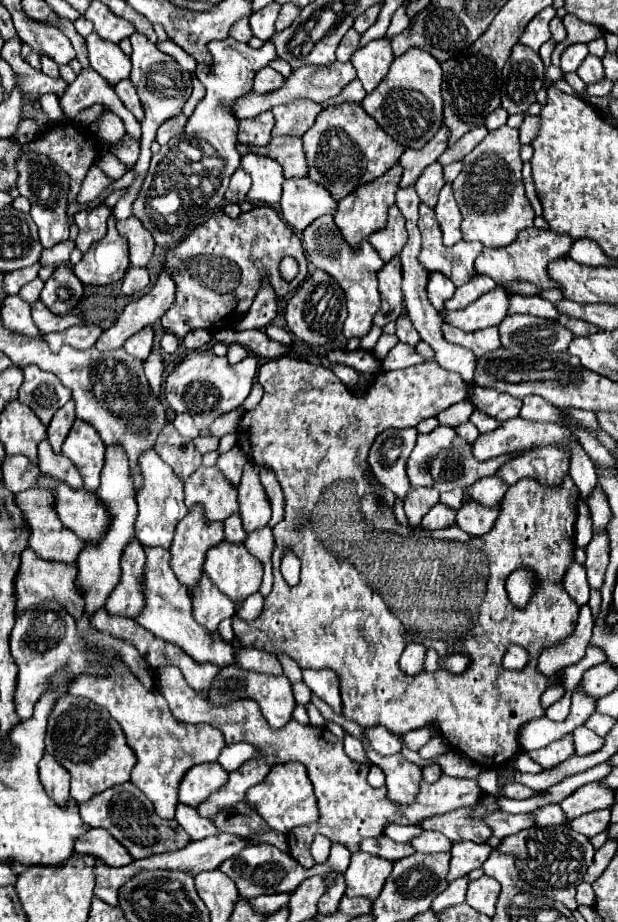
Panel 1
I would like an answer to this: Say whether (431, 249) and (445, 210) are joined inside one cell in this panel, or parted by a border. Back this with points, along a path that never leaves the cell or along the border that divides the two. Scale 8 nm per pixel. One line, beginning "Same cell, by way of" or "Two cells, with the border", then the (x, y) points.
Two cells, with the border (434, 209), (440, 228), (442, 229), (443, 243), (446, 246), (453, 246), (454, 244), (461, 242), (463, 239)

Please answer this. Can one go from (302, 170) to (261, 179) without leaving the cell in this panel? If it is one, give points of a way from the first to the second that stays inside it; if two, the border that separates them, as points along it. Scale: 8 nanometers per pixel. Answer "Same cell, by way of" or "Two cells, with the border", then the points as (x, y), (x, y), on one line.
Two cells, with the border (242, 152), (255, 152), (276, 160), (283, 168), (285, 179)

